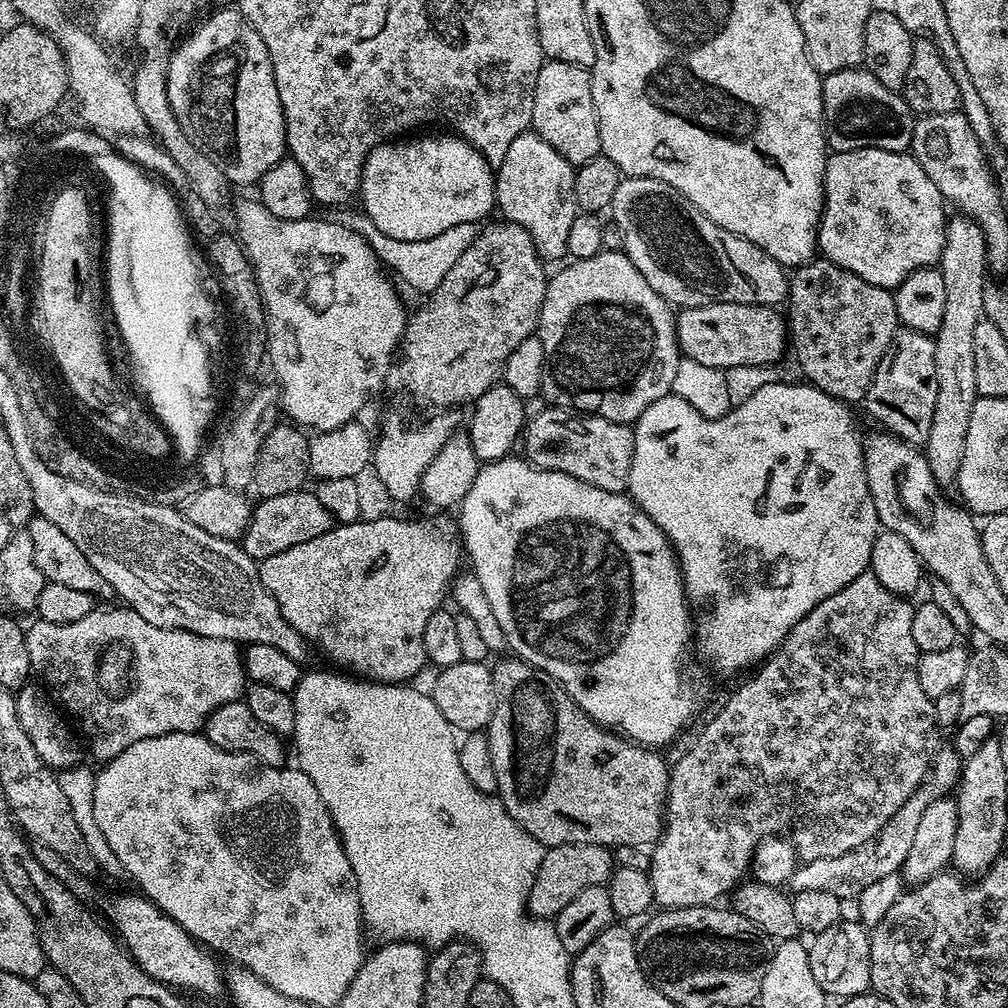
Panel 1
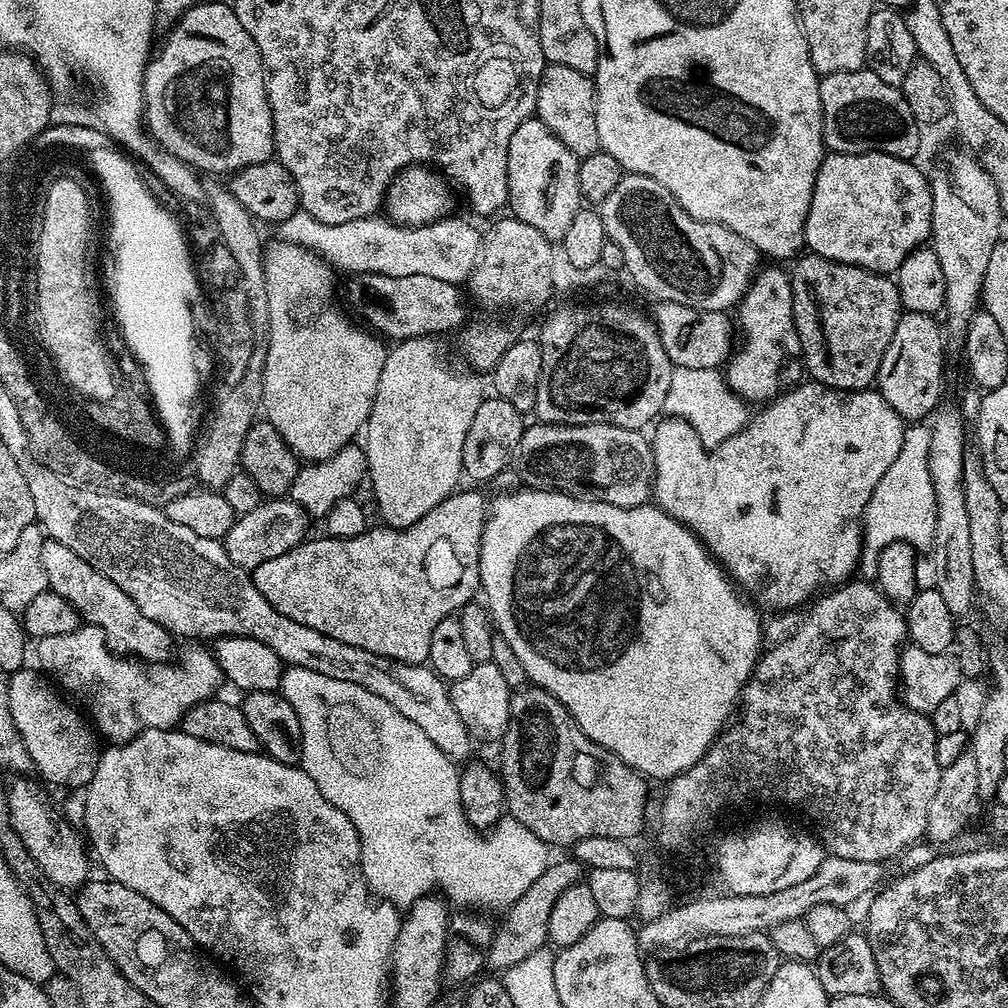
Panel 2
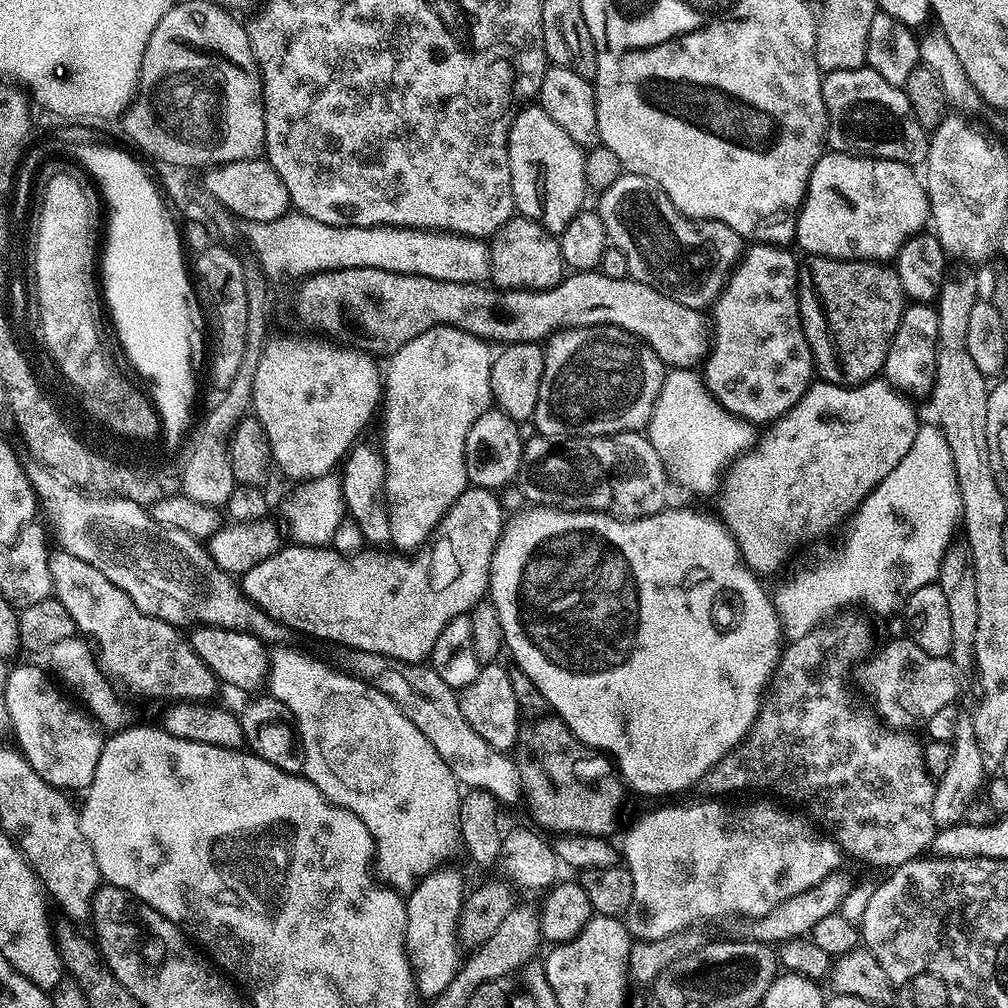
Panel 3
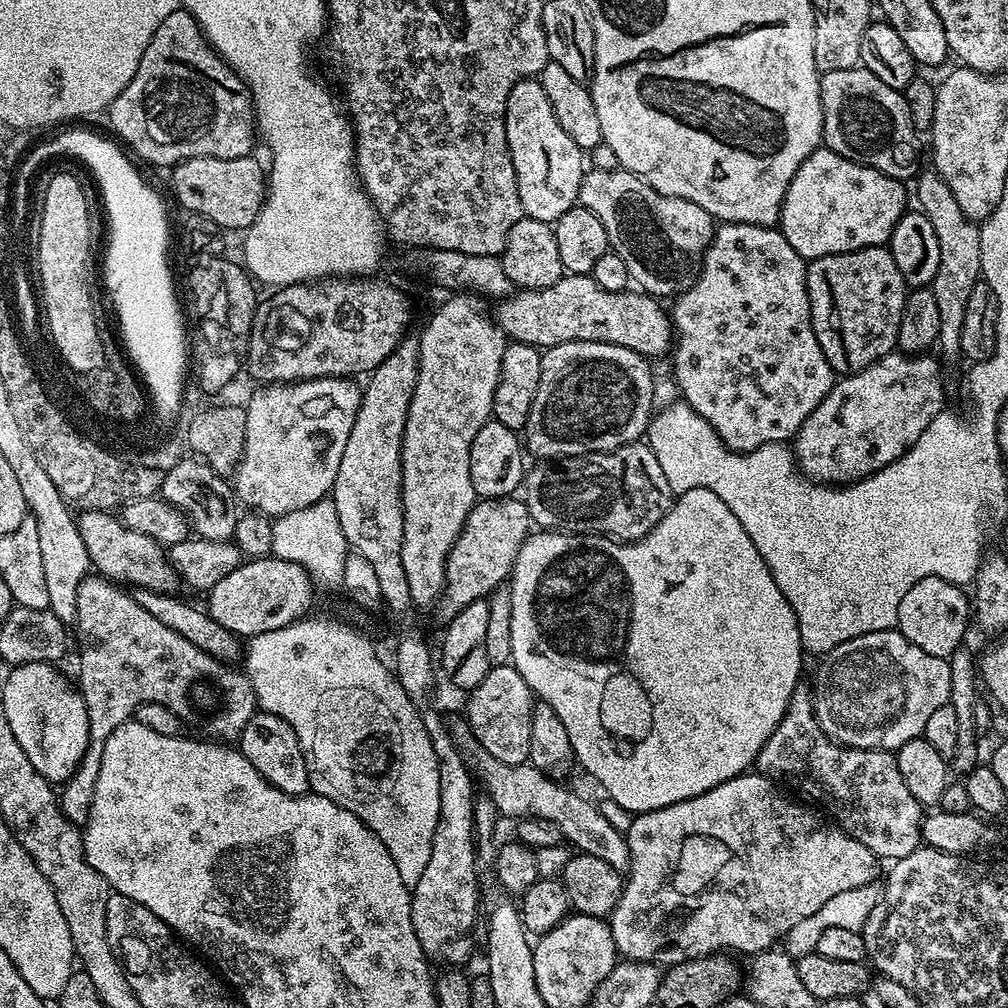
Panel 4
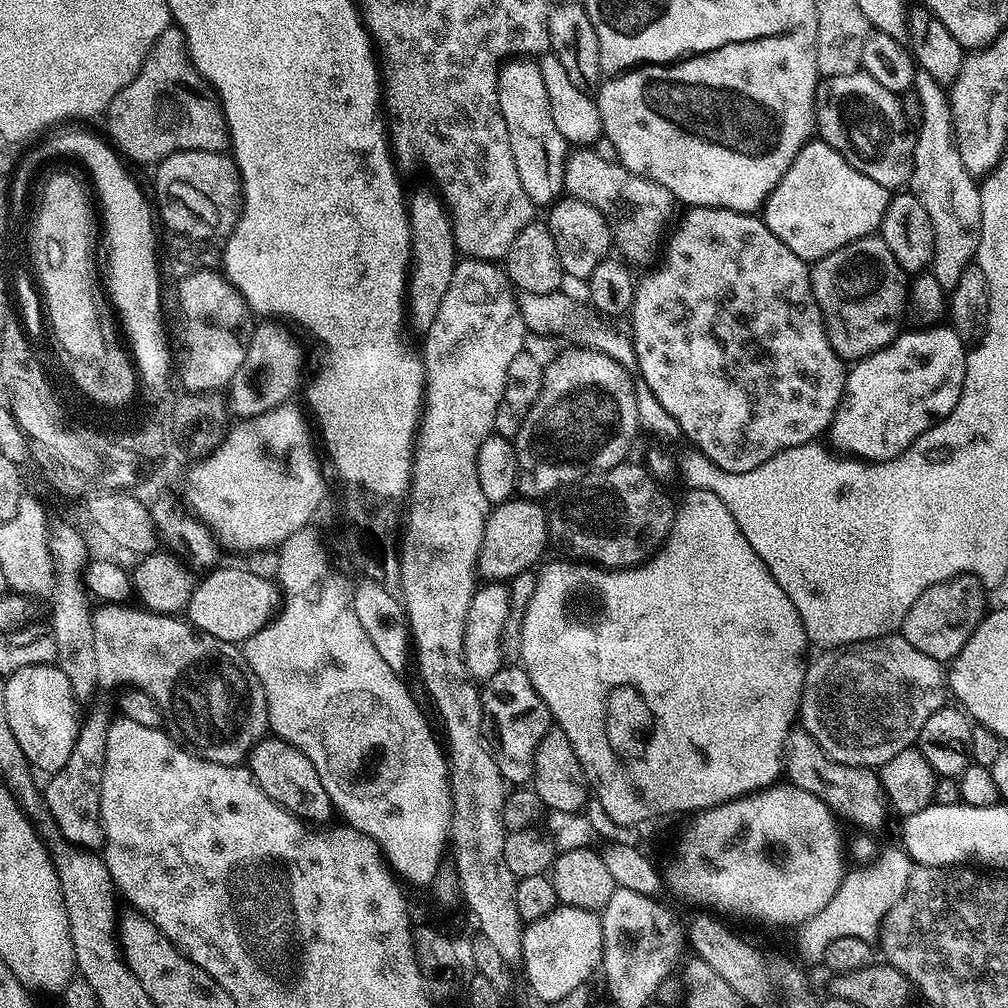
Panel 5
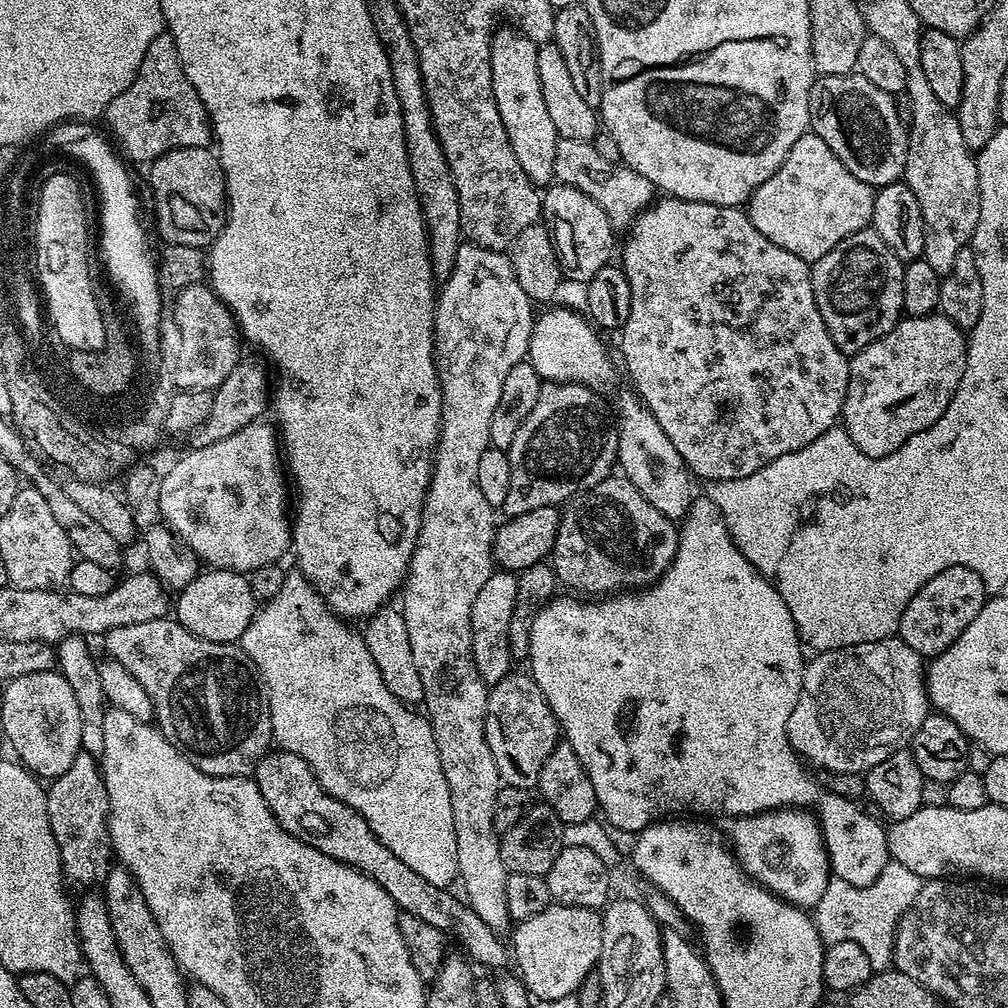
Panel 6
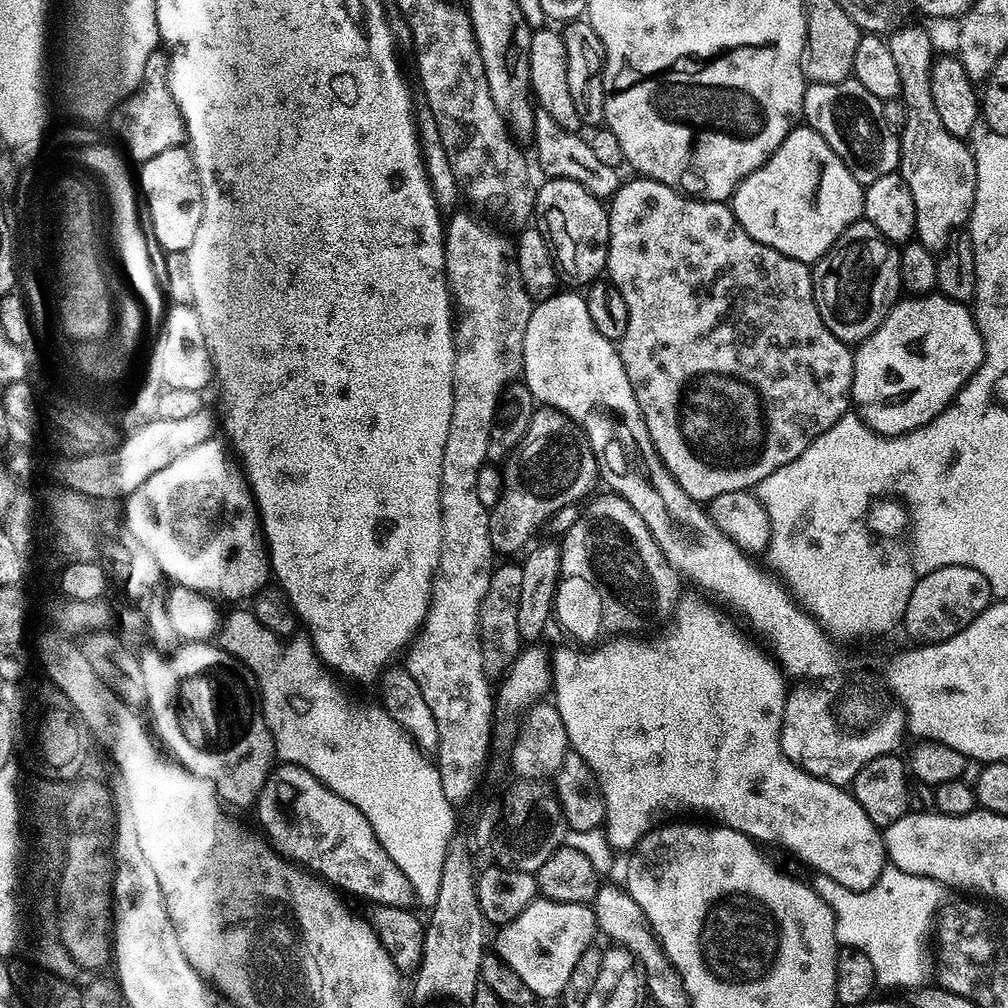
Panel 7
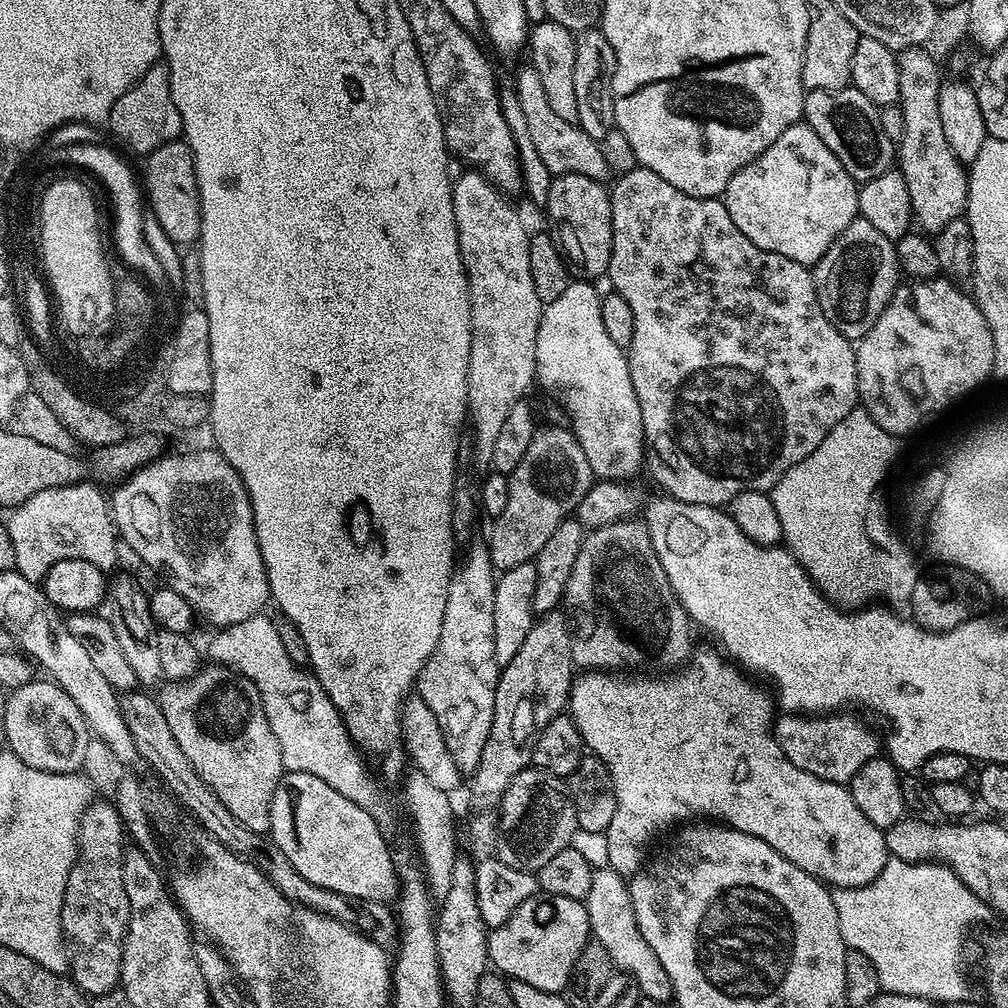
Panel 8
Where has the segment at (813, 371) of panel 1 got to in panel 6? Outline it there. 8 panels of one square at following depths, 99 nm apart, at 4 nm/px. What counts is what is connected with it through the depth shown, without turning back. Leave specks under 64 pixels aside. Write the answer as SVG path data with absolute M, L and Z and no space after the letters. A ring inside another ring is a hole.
M869 226L861 232L850 234L830 254L826 254L821 260L811 265L812 289L814 290L814 302L818 302L818 314L822 314L822 322L826 322L826 330L830 330L830 338L846 354L861 352L870 342L890 334L902 319L904 303L902 302L902 274L905 261L898 259L882 242L882 238L876 233L876 229Z

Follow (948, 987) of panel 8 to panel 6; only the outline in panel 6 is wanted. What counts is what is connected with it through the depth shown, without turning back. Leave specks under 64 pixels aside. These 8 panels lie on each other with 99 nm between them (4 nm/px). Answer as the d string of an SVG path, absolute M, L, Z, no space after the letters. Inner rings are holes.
M890 862L870 886L850 886L850 882L829 879L822 898L814 906L814 919L820 939L825 945L834 942L858 942L870 958L873 973L883 972L893 963L892 943L900 916L920 893L922 878L906 866Z

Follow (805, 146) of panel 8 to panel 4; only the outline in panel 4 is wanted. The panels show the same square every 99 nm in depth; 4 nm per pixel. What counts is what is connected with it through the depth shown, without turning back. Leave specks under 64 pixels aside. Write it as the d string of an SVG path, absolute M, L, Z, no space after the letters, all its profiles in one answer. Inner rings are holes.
M821 146L816 149L814 154L810 154L810 158L806 158L806 162L802 162L802 166L798 166L798 174L794 174L794 178L786 190L784 204L780 208L778 230L784 235L786 242L790 242L790 246L794 246L794 250L799 254L799 256L804 257L805 261L817 260L826 254L842 254L843 252L853 252L859 248L878 248L887 245L889 241L891 241L894 226L898 226L898 222L902 217L904 217L905 211L909 207L910 192L909 189L907 192L907 190L904 188L907 187L905 187L901 181L890 178L886 174L882 174L870 166L854 162L850 158L842 158L842 154L832 152L829 150L829 148Z

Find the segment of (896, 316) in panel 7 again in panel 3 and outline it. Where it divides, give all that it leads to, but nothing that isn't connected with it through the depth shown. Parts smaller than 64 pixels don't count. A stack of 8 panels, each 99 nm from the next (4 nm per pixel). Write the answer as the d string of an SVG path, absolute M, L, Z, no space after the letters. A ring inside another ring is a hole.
M883 378L867 380L865 384L854 384L851 386L816 382L813 383L811 388L806 390L803 398L782 419L776 421L765 431L768 432L765 436L763 433L756 448L749 454L742 456L729 469L722 490L724 497L720 500L720 512L718 511L719 519L723 520L724 527L735 538L736 544L740 548L740 554L747 561L749 568L760 574L776 571L784 558L786 546L794 540L806 537L808 528L812 532L822 532L838 523L840 519L841 523L841 521L856 511L856 507L876 489L878 482L882 482L882 478L886 478L886 474L890 474L890 470L894 470L894 466L898 466L898 462L902 462L902 458L906 458L910 446L914 446L914 438L918 434L922 420L921 417L916 417L916 412L912 409L912 404L908 400L911 399L904 392L897 390Z

